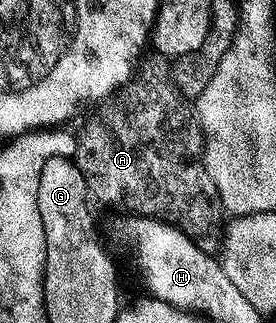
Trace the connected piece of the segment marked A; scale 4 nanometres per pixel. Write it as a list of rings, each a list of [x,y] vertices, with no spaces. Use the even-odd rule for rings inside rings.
[[[156,53],[146,54],[135,77],[126,86],[125,95],[120,95],[121,99],[117,99],[113,107],[105,107],[105,111],[89,123],[89,131],[81,135],[81,171],[85,171],[85,179],[89,179],[89,187],[93,187],[93,195],[105,199],[105,203],[117,203],[117,207],[129,207],[138,220],[168,223],[206,252],[216,252],[223,231],[223,208],[215,181],[211,181],[205,171],[205,136],[201,134],[201,124],[195,118],[194,108],[173,83],[170,60]]]

